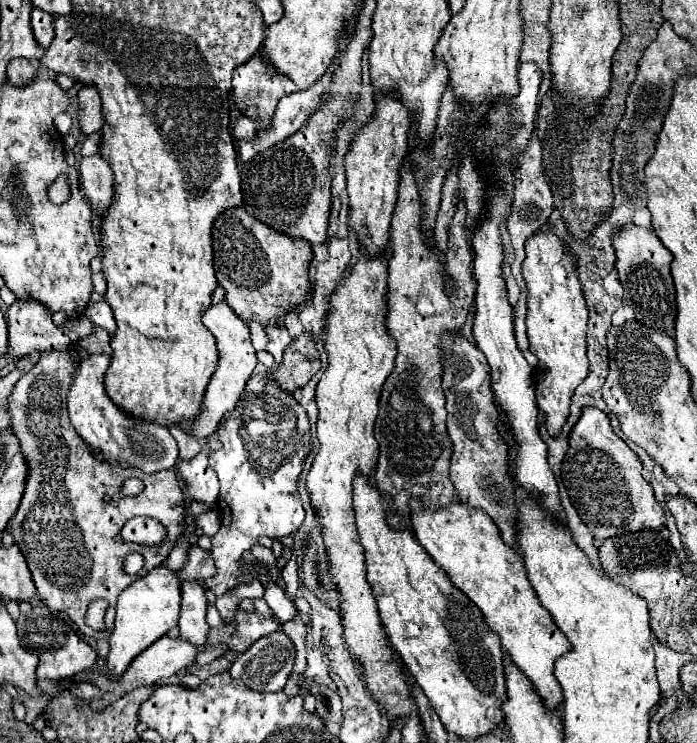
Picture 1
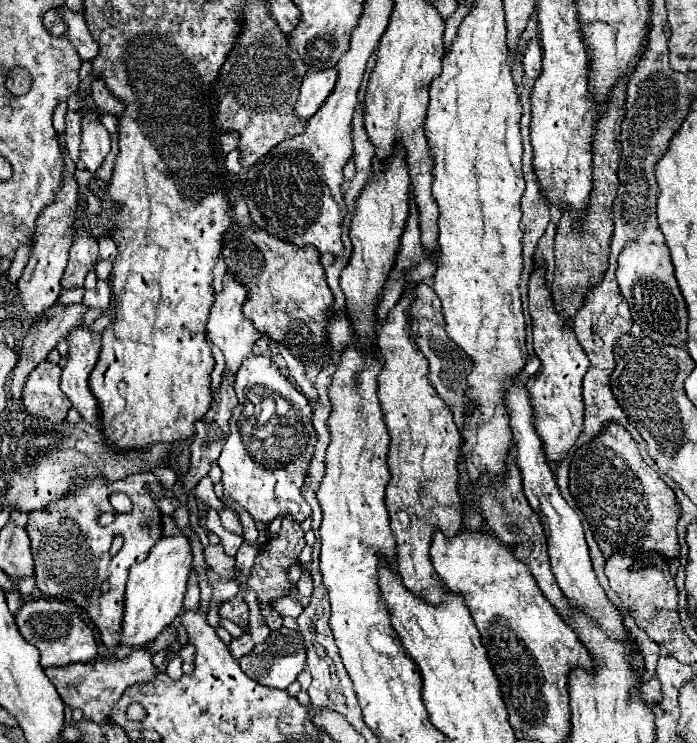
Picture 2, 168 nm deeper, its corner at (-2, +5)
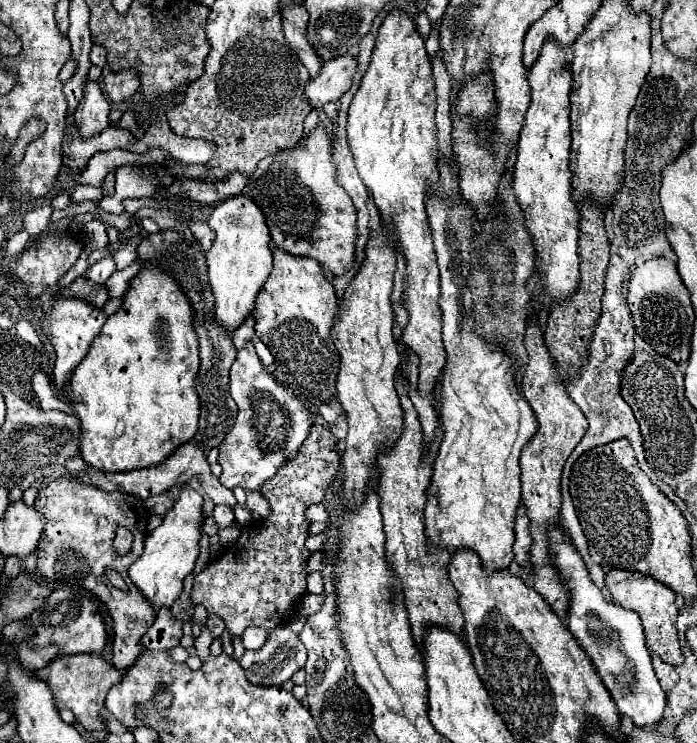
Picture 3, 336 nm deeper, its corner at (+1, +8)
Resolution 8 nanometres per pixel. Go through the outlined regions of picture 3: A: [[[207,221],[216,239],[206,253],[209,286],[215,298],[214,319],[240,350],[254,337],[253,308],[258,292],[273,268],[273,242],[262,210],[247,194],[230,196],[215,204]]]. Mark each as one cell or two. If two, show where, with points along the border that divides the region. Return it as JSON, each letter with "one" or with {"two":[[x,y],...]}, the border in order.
{"A":{"two":[[252,312],[242,322],[230,333]]}}

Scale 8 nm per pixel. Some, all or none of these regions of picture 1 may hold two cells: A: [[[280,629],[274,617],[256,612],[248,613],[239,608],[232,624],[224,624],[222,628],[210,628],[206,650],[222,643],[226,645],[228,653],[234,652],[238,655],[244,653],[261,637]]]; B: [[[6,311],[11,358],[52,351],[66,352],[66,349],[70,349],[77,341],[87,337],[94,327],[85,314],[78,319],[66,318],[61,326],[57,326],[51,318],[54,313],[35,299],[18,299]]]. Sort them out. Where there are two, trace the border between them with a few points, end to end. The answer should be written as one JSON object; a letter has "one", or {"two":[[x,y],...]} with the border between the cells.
{"A":"one","B":"one"}

